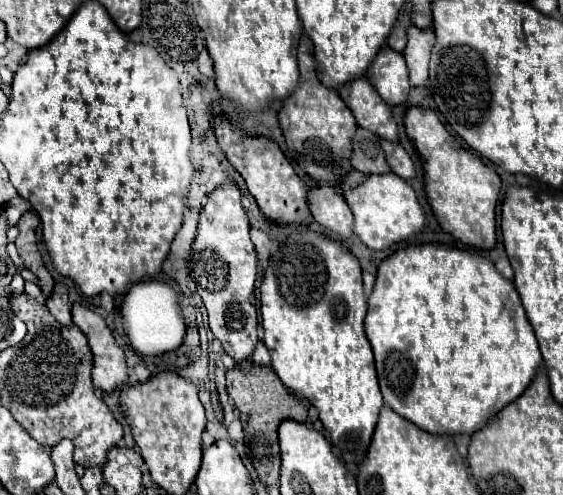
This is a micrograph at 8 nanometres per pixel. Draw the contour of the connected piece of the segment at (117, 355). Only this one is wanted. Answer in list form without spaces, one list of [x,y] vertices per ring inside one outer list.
[[[82,305],[72,307],[74,325],[86,335],[88,345],[94,355],[92,383],[96,389],[104,393],[112,393],[124,385],[128,385],[128,369],[124,351],[116,345],[108,325],[98,313]]]

